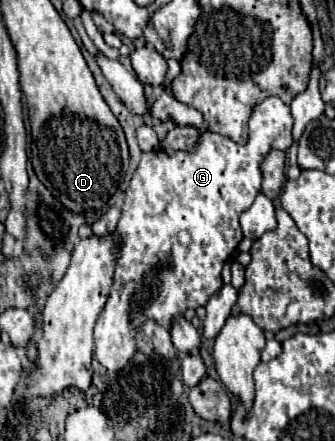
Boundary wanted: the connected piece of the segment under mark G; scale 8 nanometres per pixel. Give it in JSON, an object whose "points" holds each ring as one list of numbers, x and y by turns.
{"points":[[269,97,265,99,263,103,259,103,255,109,253,109,253,115,249,119,249,141,247,145,237,145,233,143,231,139,219,135,219,133,211,133,211,131,205,131,201,133,199,137,199,143,195,145,193,151,175,151,173,155,167,155,163,149,161,151,151,151,151,153,143,153,141,157,141,163,125,191,125,205,121,209,121,219,117,223,117,237,115,237,115,251,117,251,117,261,115,261,115,275,113,275,113,285,111,285,111,295,107,299,107,305,103,309,103,317,99,315,97,319,97,325,95,325,95,359,109,371,109,373,117,373,119,369,125,369,131,359,135,357,137,353,137,331,143,327,143,323,147,321,155,321,159,325,163,325,165,329,171,329,173,325,173,319,183,315,189,307,191,309,197,309,201,305,207,303,207,299,223,285,221,281,221,269,223,269,223,263,227,261,227,257,237,249,237,245,241,243,243,235,241,235,241,227,239,227,239,215,251,207,251,203,255,201,255,197,261,193,261,183,263,183,263,173,261,173,261,163,263,163,263,157,273,151,273,149,279,149,279,151,287,151,289,145,291,145,291,127,293,127,293,117,291,117,291,111,289,111,289,105,281,103,279,97]]}

